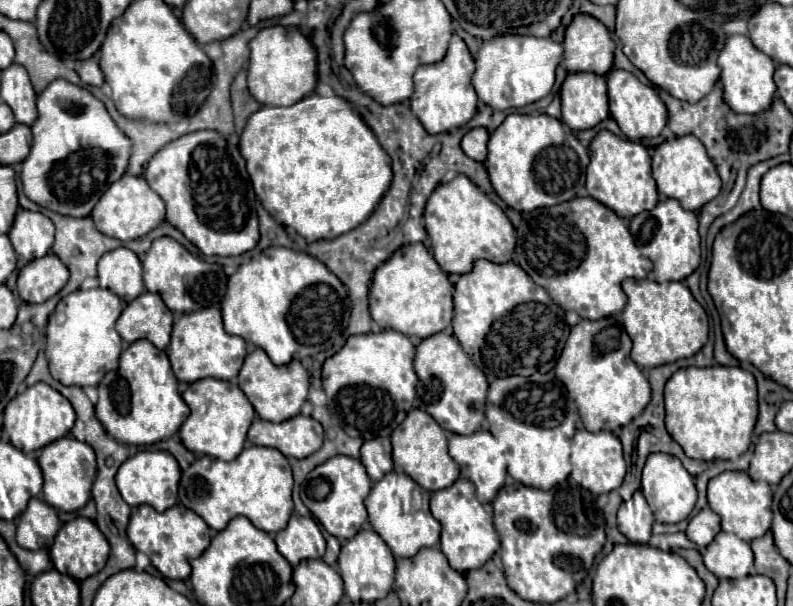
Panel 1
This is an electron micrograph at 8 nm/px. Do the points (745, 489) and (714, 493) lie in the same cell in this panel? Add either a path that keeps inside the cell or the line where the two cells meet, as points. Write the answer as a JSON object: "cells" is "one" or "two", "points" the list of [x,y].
{"cells":"one","points":[[741,486]]}

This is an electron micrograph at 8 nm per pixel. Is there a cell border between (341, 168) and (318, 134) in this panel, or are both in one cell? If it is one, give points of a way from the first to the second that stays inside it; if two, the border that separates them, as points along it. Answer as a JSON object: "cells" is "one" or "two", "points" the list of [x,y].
{"cells":"one","points":[[346,164],[327,145]]}

